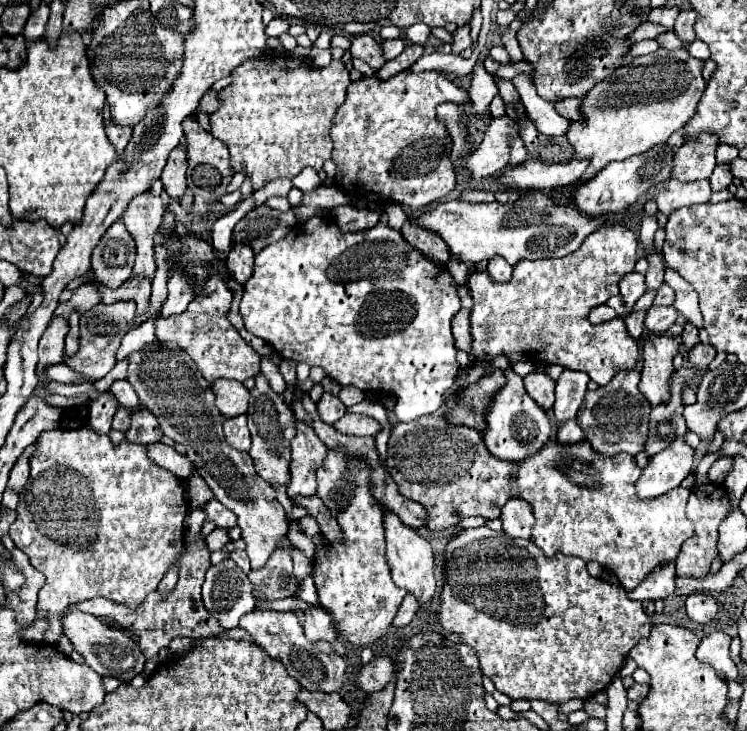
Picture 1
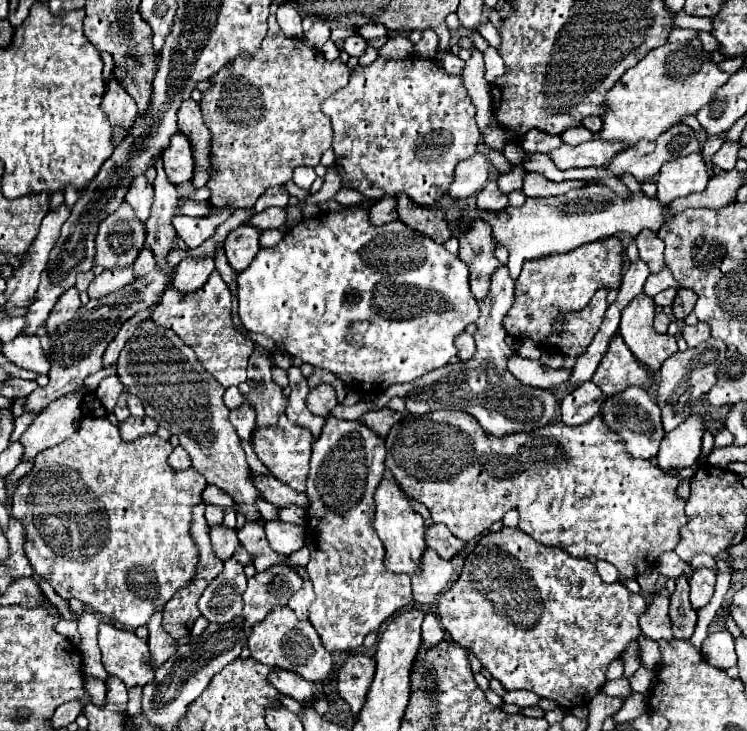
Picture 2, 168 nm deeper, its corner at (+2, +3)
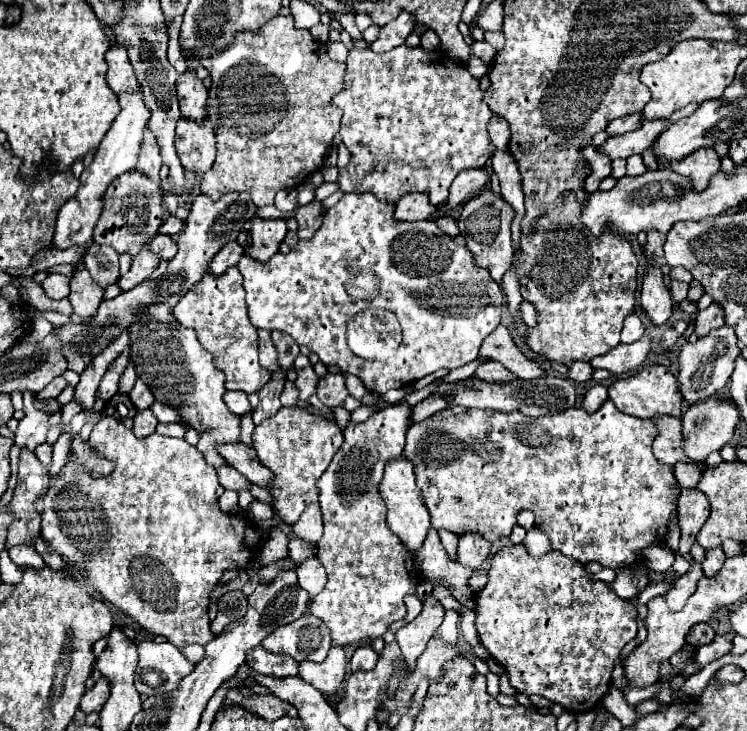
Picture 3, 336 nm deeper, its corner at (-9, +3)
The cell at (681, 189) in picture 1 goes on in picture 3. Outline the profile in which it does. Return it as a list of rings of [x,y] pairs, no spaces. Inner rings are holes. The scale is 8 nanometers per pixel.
[[[701,148],[683,160],[671,162],[671,170],[685,176],[691,182],[693,192],[703,192],[709,186],[711,176],[721,170],[721,160],[713,148]]]

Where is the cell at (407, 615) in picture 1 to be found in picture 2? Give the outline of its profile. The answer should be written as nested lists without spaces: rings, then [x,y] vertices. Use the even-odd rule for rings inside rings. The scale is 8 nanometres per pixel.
[[[426,548],[420,564],[422,572],[412,576],[414,600],[420,604],[434,604],[438,596],[442,596],[442,592],[450,586],[454,568],[448,560],[442,560],[432,548]]]

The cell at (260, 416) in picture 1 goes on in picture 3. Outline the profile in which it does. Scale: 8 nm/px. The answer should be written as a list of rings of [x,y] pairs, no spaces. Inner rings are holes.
[[[259,330],[259,364],[269,372],[279,372],[281,368],[277,360],[277,348],[267,330]]]

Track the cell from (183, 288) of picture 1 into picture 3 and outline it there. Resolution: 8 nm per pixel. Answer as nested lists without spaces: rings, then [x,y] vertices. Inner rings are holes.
[[[229,242],[229,244],[225,244],[225,246],[215,254],[215,258],[209,262],[207,272],[219,276],[219,274],[223,274],[229,266],[237,266],[237,262],[239,262],[241,256],[243,256],[243,250],[239,250],[239,244],[237,244],[237,242]]]

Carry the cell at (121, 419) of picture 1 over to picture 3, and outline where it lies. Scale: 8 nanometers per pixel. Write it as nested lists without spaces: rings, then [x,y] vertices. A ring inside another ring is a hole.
[[[141,378],[135,382],[129,398],[131,398],[131,402],[133,402],[133,406],[135,406],[137,412],[143,412],[143,410],[147,410],[147,408],[153,404],[151,390],[145,386],[145,382],[143,382]]]

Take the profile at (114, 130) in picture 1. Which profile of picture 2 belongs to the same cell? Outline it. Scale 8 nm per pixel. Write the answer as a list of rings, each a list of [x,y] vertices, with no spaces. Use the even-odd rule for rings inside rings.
[[[114,76],[108,80],[106,92],[102,96],[102,110],[108,114],[110,124],[120,124],[126,128],[130,128],[136,118],[136,102],[132,96],[128,96],[128,92],[124,92],[124,88],[120,88]]]

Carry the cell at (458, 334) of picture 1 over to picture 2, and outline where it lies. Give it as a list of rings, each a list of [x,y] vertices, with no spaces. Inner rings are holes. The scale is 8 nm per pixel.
[[[462,332],[462,334],[456,338],[456,348],[458,348],[458,358],[460,358],[460,362],[468,362],[468,360],[476,354],[474,338],[472,338],[468,332]]]

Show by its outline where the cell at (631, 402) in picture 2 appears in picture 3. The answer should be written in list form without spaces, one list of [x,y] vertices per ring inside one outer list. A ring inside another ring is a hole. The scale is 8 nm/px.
[[[655,416],[657,436],[653,440],[653,454],[659,462],[675,466],[675,462],[689,462],[681,450],[681,420],[675,416]]]

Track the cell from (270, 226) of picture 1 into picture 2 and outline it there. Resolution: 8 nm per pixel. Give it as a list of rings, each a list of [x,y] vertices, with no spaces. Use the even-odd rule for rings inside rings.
[[[262,230],[260,236],[260,246],[262,248],[274,248],[282,240],[282,234],[278,230]]]

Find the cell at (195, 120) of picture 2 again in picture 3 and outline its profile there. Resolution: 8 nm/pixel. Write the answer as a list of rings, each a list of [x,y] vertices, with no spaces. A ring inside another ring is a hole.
[[[181,74],[177,80],[177,98],[181,106],[181,116],[193,122],[207,120],[207,88],[197,76]]]

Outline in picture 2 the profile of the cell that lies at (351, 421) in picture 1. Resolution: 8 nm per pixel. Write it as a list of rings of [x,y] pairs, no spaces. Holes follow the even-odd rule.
[[[382,408],[382,410],[366,412],[360,420],[362,420],[368,428],[372,428],[374,432],[378,432],[380,436],[386,436],[388,430],[390,430],[402,416],[404,416],[404,414],[400,414],[400,412],[394,412],[394,410],[390,410],[390,408]]]

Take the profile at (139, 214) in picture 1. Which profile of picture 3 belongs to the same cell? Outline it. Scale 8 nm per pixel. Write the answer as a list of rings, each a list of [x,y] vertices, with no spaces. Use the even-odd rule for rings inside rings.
[[[147,132],[143,136],[143,144],[141,144],[141,154],[139,154],[139,162],[135,166],[137,172],[145,174],[147,178],[151,178],[153,182],[161,184],[159,178],[159,168],[161,168],[161,156],[159,156],[159,146],[155,144],[155,136],[151,136],[151,132]]]

